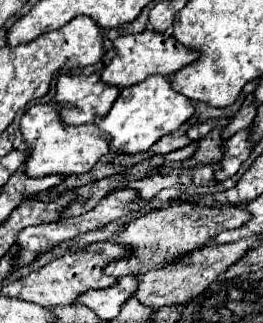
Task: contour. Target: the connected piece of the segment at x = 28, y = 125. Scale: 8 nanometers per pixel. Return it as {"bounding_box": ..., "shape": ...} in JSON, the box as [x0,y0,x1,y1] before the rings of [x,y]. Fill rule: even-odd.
{"bounding_box":[21,104,107,178],"shape":[[[35,104],[21,116],[21,134],[27,144],[29,158],[23,164],[23,172],[29,178],[43,178],[49,174],[69,176],[89,172],[97,160],[101,160],[107,152],[107,138],[99,134],[95,124],[83,126],[65,126],[57,114],[57,106],[53,104]]]}

